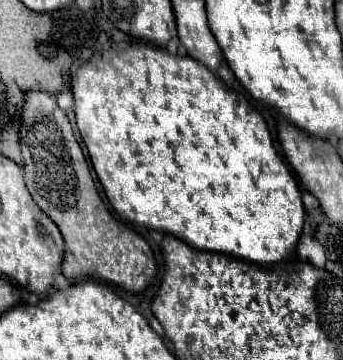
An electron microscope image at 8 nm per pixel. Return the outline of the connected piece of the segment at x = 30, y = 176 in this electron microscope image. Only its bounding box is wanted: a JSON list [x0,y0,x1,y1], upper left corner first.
[19,90,157,292]

